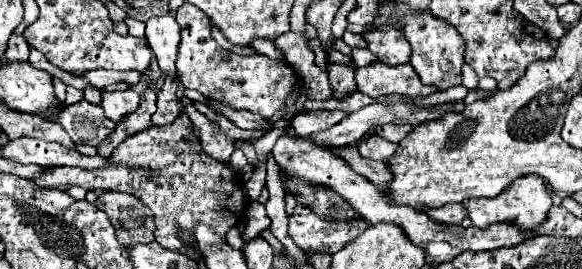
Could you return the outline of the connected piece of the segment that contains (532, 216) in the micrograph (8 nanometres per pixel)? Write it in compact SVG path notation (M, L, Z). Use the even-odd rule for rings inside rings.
M529 175L529 177L519 177L517 181L513 181L513 185L509 185L509 189L505 189L501 195L497 195L493 199L473 197L467 201L465 207L469 211L469 219L479 229L489 227L491 223L517 221L517 227L521 231L533 231L547 221L547 213L549 213L551 205L553 205L553 201L551 201L549 185L545 185L545 181L541 181L541 177Z

